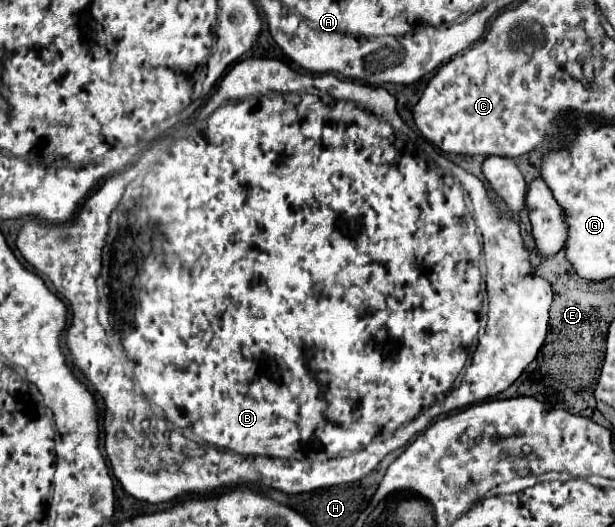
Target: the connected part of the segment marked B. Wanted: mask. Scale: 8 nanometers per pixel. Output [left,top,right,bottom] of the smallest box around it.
[17,58,553,504]

